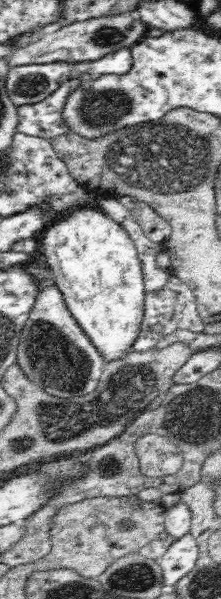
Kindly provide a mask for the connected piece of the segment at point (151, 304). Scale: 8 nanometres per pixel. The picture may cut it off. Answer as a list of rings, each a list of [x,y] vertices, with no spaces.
[[[175,276],[169,278],[169,282],[161,291],[146,293],[144,320],[137,341],[133,342],[133,346],[131,346],[131,352],[153,349],[161,338],[175,330],[185,328],[190,332],[203,332],[205,324],[198,312],[199,302],[189,285]]]

